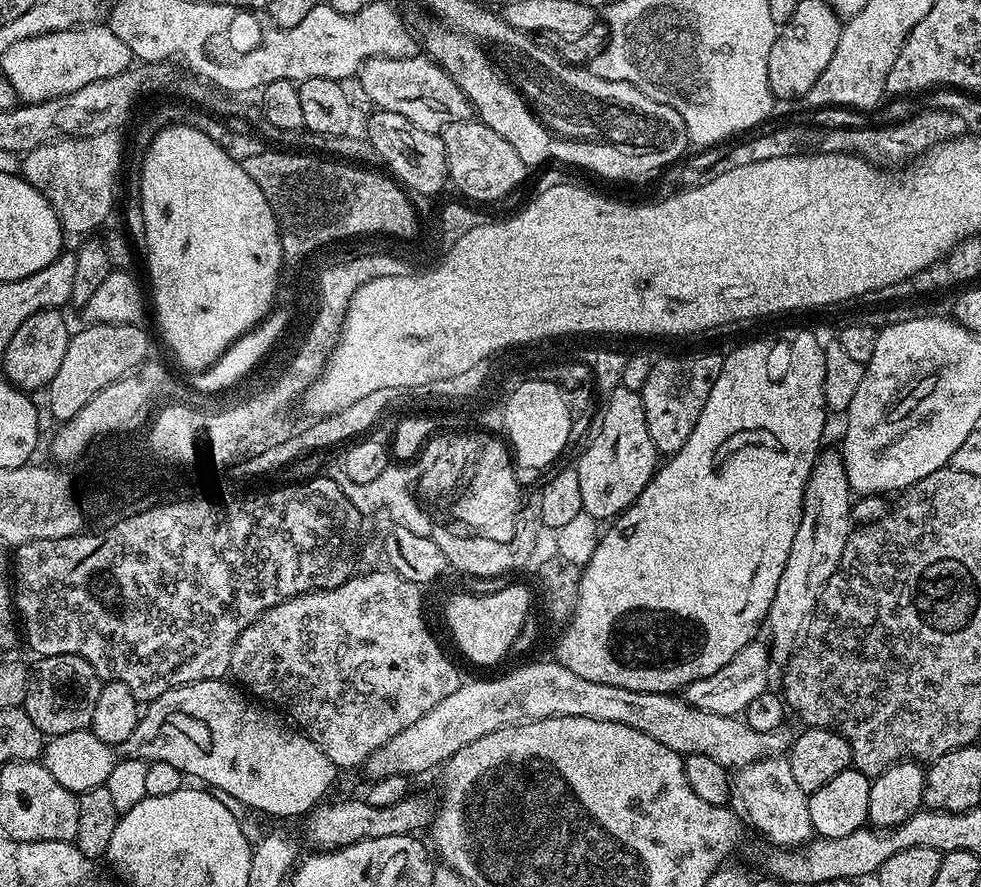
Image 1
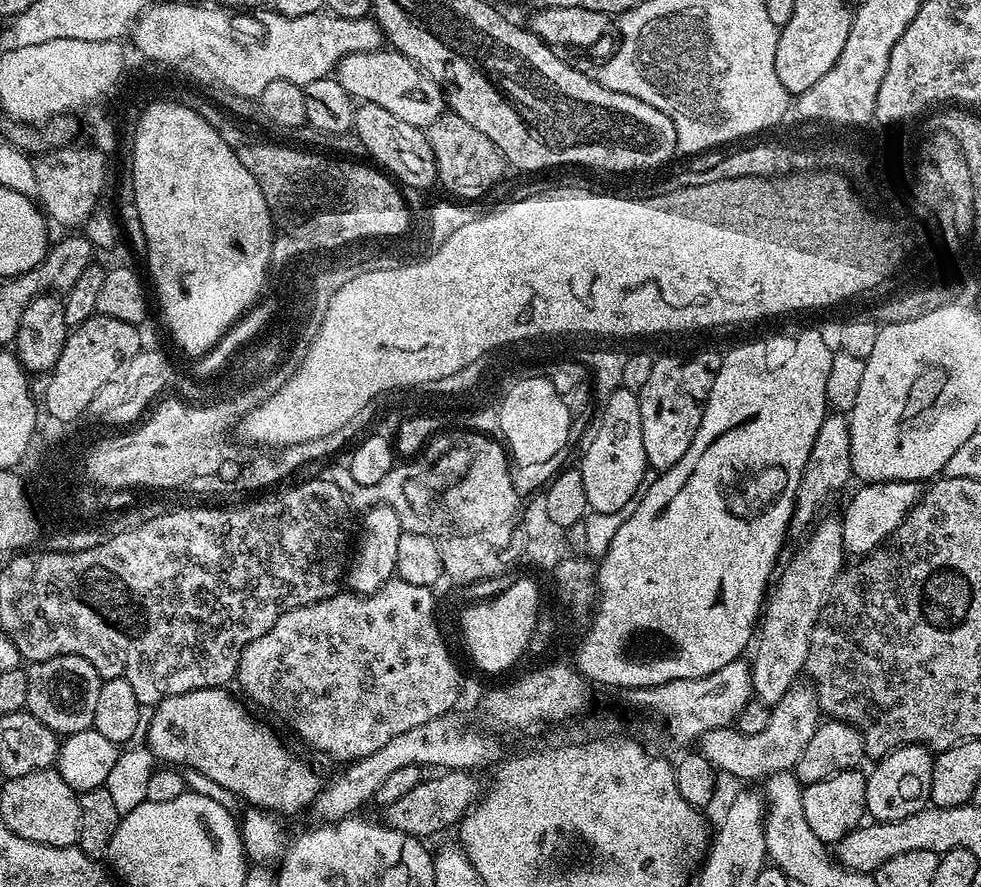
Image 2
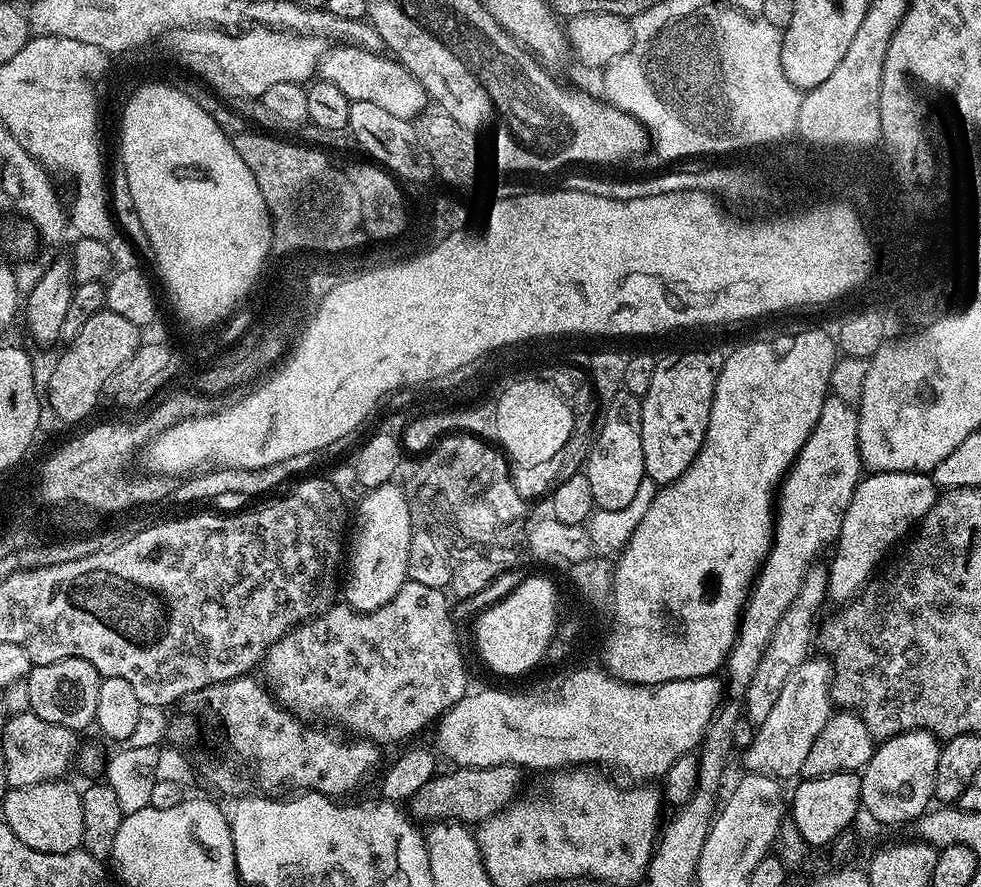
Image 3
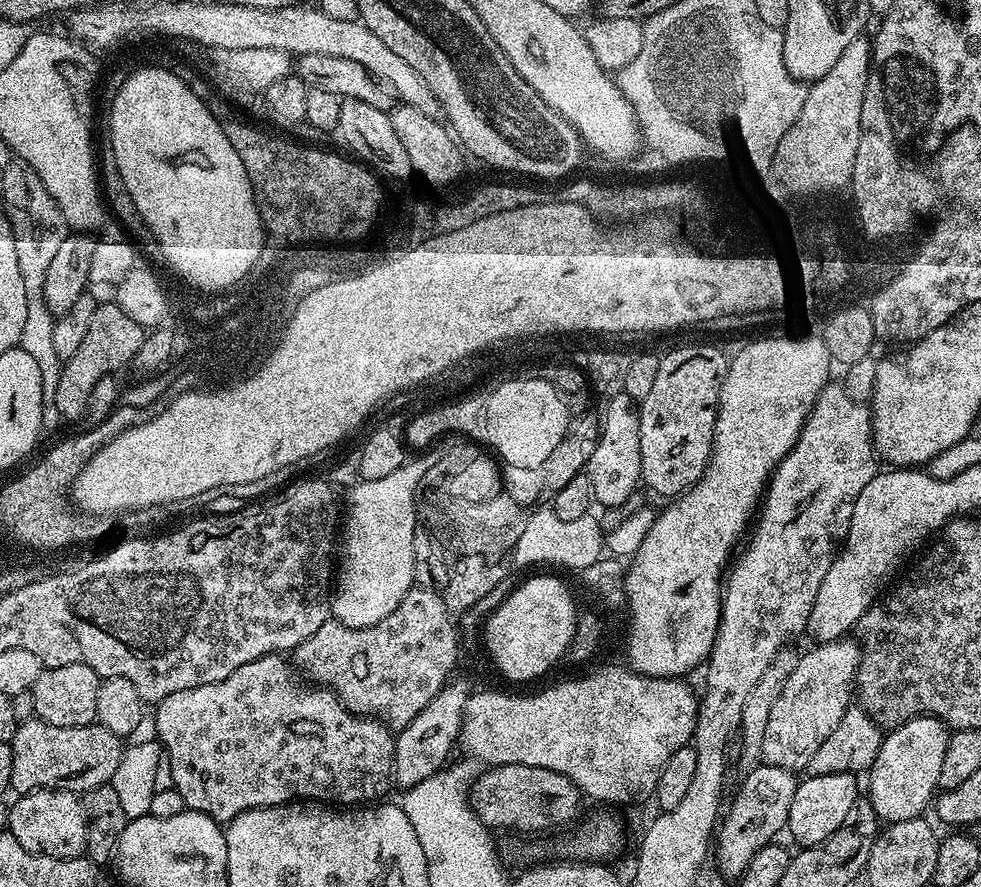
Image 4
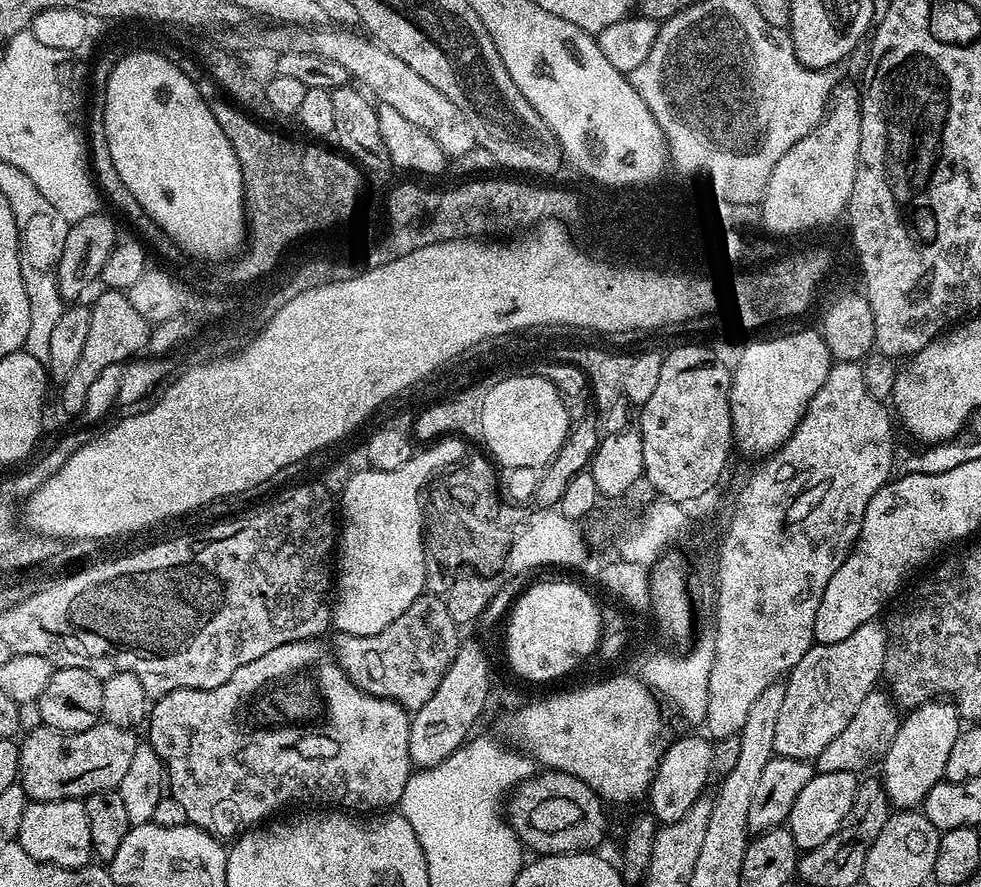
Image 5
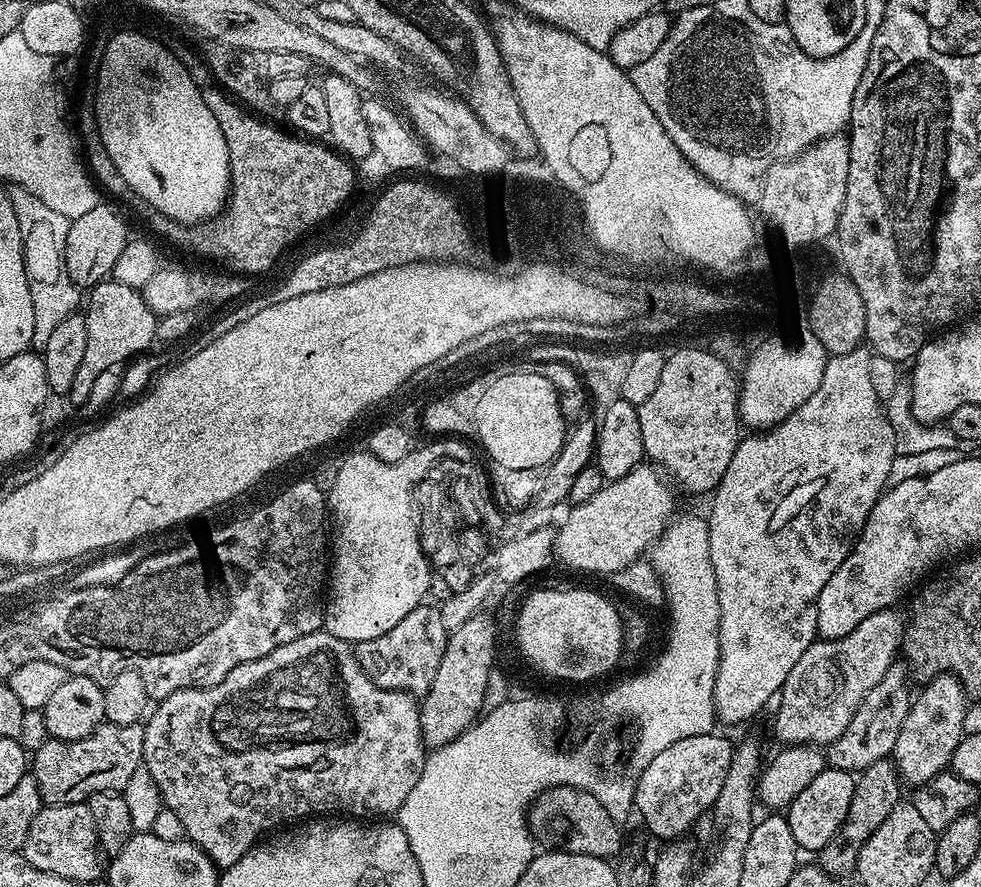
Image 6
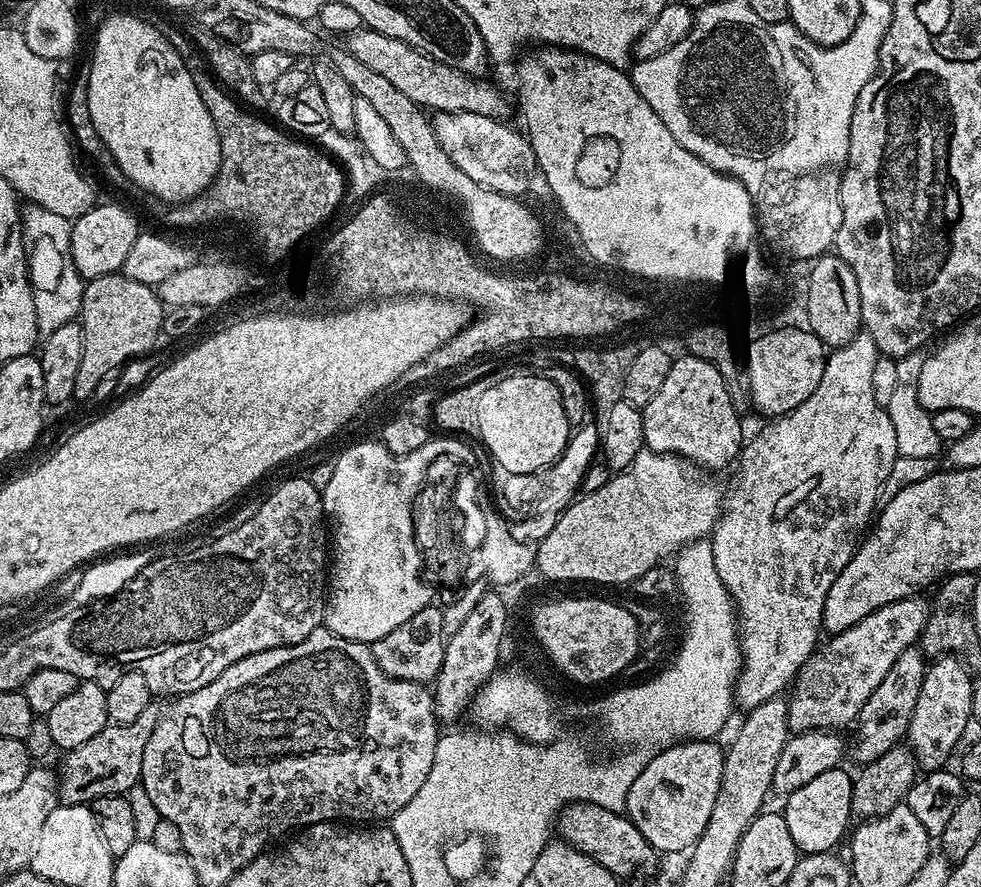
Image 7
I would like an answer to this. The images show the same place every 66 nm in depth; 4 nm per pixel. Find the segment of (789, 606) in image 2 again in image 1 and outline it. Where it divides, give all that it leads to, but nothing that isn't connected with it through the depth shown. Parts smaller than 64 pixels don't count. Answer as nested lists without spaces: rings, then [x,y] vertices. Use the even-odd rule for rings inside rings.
[[[821,451],[816,457],[810,478],[804,491],[804,509],[798,522],[798,534],[794,534],[794,543],[786,557],[786,567],[782,578],[778,578],[778,590],[774,590],[774,602],[770,602],[766,632],[770,645],[770,660],[773,665],[787,664],[792,653],[796,651],[802,633],[812,611],[816,609],[816,599],[822,594],[830,574],[846,550],[849,534],[854,531],[854,493],[846,478],[846,466],[839,451]]]

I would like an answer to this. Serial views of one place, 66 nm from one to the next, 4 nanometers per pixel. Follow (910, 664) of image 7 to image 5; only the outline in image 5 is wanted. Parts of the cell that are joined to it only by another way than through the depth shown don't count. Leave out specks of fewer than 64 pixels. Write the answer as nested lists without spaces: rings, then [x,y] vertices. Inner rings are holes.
[[[874,690],[866,694],[866,698],[862,698],[862,706],[854,710],[854,718],[846,722],[842,734],[838,734],[838,738],[834,738],[834,742],[830,742],[830,746],[826,746],[826,750],[816,756],[815,771],[826,774],[863,773],[863,768],[870,767],[875,760],[877,763],[890,746],[890,742],[894,742],[894,734],[900,729],[901,719],[897,705],[887,691]]]

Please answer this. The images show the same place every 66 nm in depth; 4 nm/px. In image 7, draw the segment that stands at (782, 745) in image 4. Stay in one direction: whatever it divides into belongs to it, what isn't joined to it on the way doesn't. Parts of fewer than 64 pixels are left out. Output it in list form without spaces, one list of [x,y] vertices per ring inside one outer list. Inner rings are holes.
[[[909,598],[890,602],[890,606],[882,606],[874,610],[874,614],[866,614],[862,622],[850,626],[850,630],[837,632],[831,637],[828,645],[821,647],[812,653],[804,665],[800,667],[800,672],[791,685],[790,693],[792,697],[787,697],[788,703],[788,730],[789,733],[798,732],[818,732],[821,730],[841,730],[853,723],[859,716],[862,706],[866,706],[866,698],[878,690],[878,682],[886,678],[886,673],[890,671],[890,666],[902,654],[902,650],[913,647],[919,641],[924,627],[928,625],[928,614],[930,604],[924,598]]]

